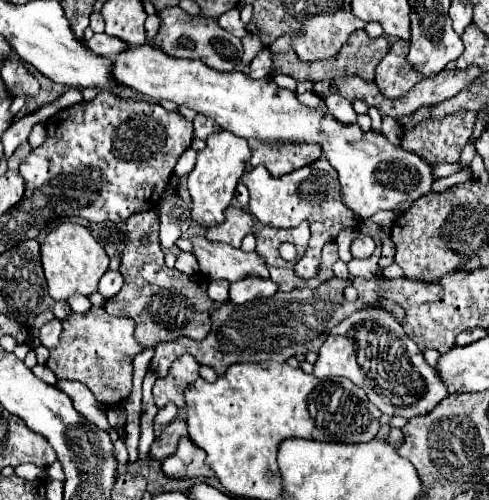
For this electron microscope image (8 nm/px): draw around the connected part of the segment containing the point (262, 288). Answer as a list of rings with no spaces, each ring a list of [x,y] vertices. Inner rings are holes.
[[[250,275],[248,279],[238,279],[236,283],[230,283],[230,301],[246,303],[256,297],[272,297],[276,291],[278,287],[270,279],[260,279],[256,275]]]

